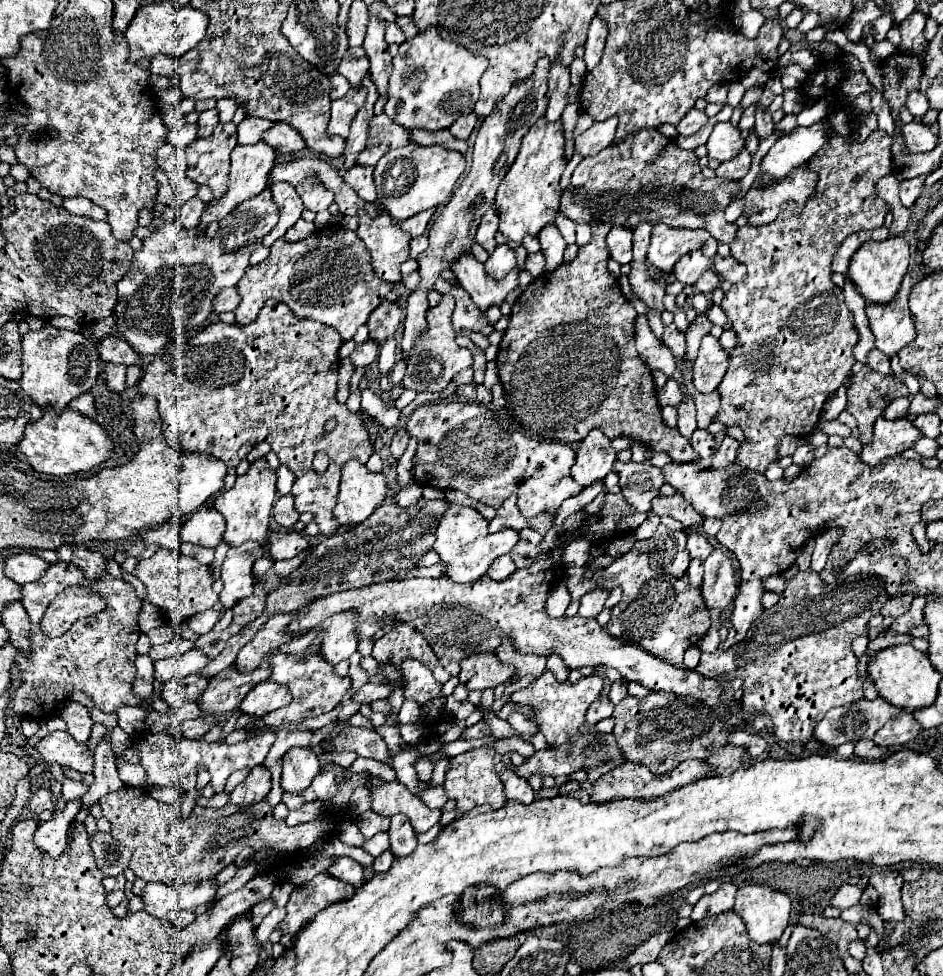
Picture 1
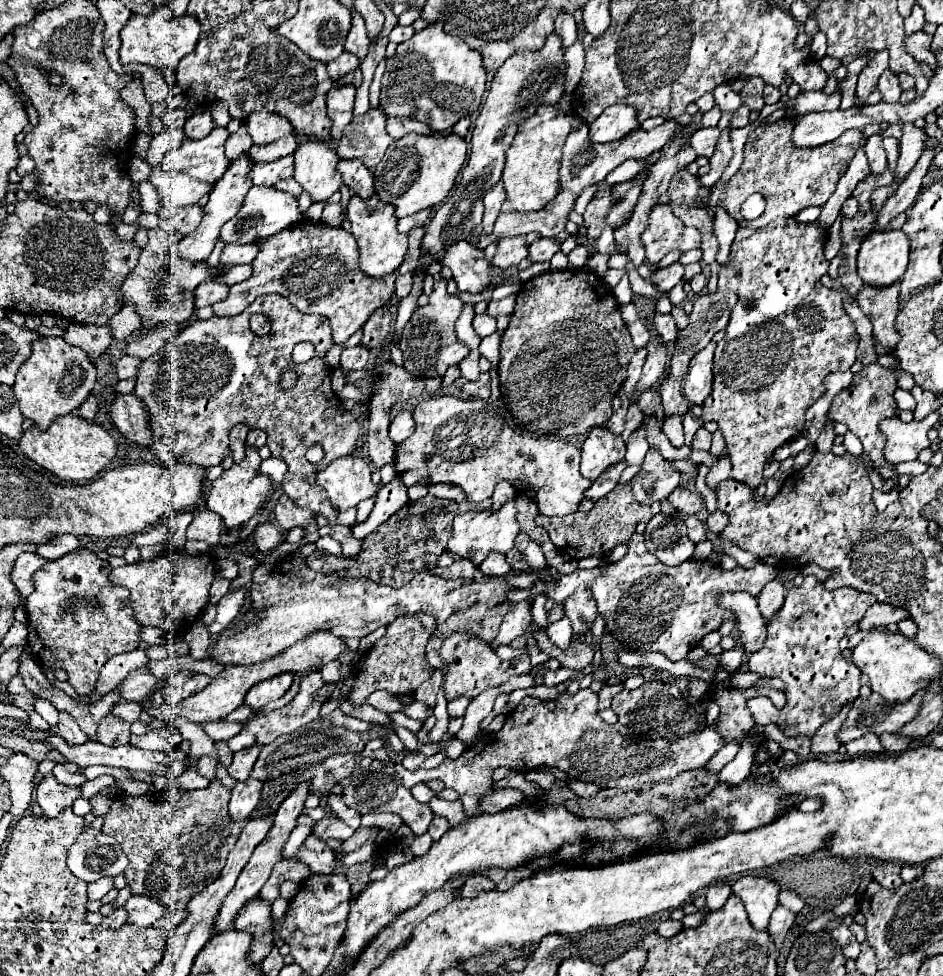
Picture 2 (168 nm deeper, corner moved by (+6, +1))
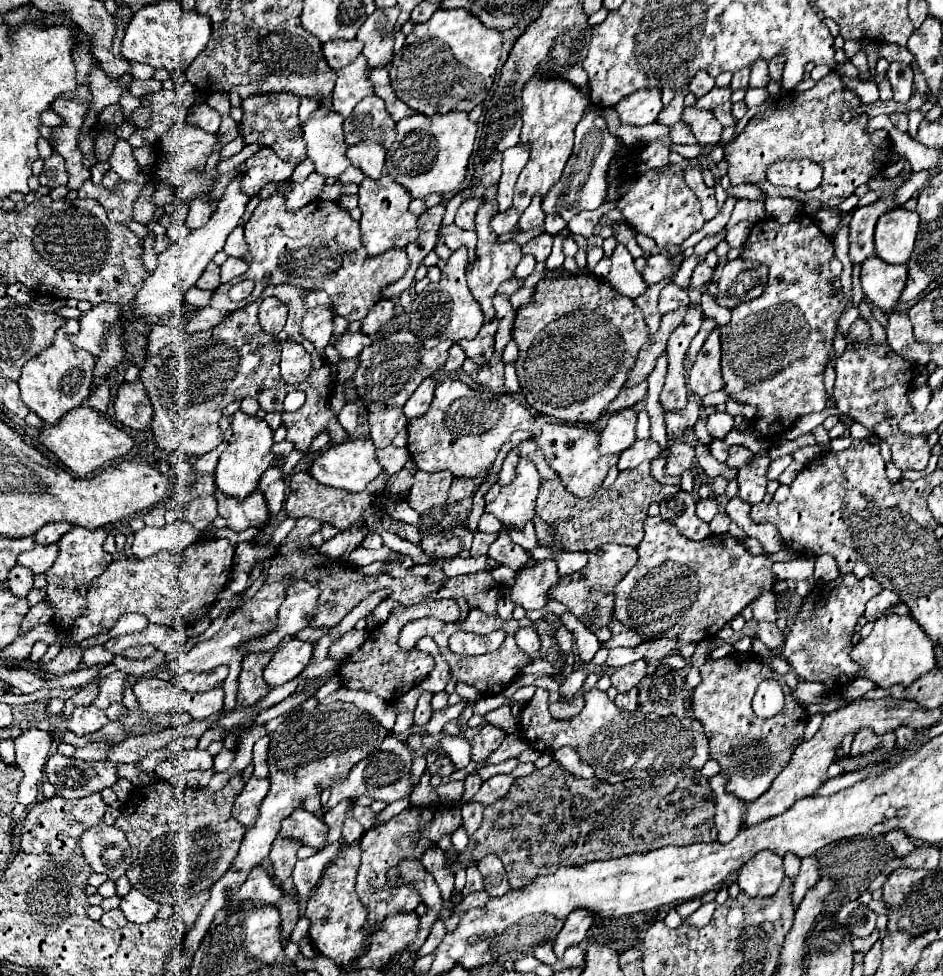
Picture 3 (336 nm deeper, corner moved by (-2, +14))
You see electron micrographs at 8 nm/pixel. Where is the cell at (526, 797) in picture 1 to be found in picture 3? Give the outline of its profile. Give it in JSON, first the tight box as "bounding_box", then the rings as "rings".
{"bounding_box":[472,774,514,806],"rings":[[[510,774],[492,776],[492,778],[486,780],[486,782],[482,784],[482,788],[474,794],[472,802],[480,802],[480,804],[484,804],[484,806],[492,804],[492,802],[496,802],[498,798],[502,798],[502,796],[508,794],[512,782],[514,782],[514,778],[512,778]]]}

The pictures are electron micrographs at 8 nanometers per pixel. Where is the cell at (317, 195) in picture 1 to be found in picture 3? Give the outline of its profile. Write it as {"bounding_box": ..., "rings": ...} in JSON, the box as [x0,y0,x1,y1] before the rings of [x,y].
{"bounding_box":[304,106,348,178],"rings":[[[320,106],[310,118],[304,120],[304,140],[308,148],[308,158],[316,164],[316,172],[322,176],[338,178],[348,166],[342,132],[340,114],[336,114],[328,106]]]}

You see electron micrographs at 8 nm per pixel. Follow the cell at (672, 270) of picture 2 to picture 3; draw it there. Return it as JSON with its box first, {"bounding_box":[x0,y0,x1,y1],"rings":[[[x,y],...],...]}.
{"bounding_box":[642,254,674,284],"rings":[[[656,254],[656,256],[650,256],[644,270],[642,270],[642,278],[646,284],[656,284],[664,278],[670,278],[674,274],[674,264],[672,264],[672,258],[668,258],[666,254]]]}

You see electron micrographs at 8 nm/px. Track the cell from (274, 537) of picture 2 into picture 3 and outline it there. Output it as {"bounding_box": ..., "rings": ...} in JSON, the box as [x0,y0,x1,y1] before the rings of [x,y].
{"bounding_box":[214,490,270,532],"rings":[[[216,490],[214,496],[220,506],[218,514],[228,522],[228,528],[240,532],[250,526],[262,528],[264,524],[268,524],[270,514],[268,514],[266,500],[260,490],[256,490],[256,494],[252,494],[252,498],[244,498],[244,502],[236,502],[234,498],[220,494],[220,490]]]}

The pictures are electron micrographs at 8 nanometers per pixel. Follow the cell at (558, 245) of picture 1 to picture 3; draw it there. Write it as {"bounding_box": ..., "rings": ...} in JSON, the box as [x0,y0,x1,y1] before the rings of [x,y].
{"bounding_box":[522,234,552,262],"rings":[[[542,234],[522,246],[522,254],[532,254],[536,258],[536,262],[546,262],[546,258],[550,256],[550,250],[552,250],[550,234]]]}

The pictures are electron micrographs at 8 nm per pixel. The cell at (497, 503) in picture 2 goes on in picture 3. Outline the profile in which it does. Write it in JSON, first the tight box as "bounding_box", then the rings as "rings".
{"bounding_box":[498,450,520,486],"rings":[[[512,450],[512,452],[506,456],[504,466],[502,466],[502,470],[500,470],[500,480],[498,480],[502,486],[508,486],[508,484],[514,482],[514,478],[516,478],[516,464],[518,464],[518,458],[520,458],[520,452],[518,452],[518,450]]]}

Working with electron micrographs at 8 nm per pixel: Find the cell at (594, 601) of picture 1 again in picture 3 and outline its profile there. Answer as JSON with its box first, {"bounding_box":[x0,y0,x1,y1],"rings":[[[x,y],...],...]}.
{"bounding_box":[548,544,638,628],"rings":[[[624,544],[598,546],[596,550],[588,554],[588,564],[570,576],[562,576],[558,580],[558,584],[552,586],[552,590],[548,590],[548,596],[552,600],[562,602],[578,620],[582,620],[584,614],[590,614],[596,628],[606,626],[608,620],[612,618],[612,610],[614,610],[616,582],[620,582],[620,578],[624,578],[624,574],[628,574],[628,570],[632,570],[632,566],[636,564],[636,558],[638,558],[636,549],[624,546]]]}

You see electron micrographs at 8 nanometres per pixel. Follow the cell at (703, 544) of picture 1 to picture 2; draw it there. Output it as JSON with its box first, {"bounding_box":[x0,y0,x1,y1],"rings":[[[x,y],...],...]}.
{"bounding_box":[686,517,708,543],"rings":[[[688,517],[686,527],[688,527],[688,539],[692,539],[694,543],[700,543],[700,541],[708,539],[706,527],[704,527],[704,523],[698,517]]]}

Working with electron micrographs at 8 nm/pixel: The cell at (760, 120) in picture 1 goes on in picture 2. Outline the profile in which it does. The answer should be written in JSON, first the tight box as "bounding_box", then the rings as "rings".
{"bounding_box":[740,77,764,111],"rings":[[[748,77],[742,91],[740,91],[740,97],[742,97],[742,103],[750,109],[750,111],[760,111],[764,107],[764,99],[762,99],[762,89],[764,89],[764,81],[760,77]]]}

